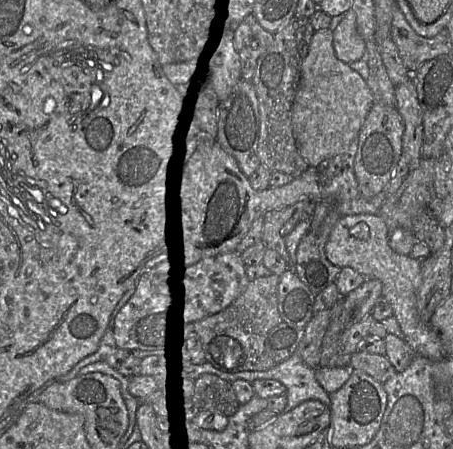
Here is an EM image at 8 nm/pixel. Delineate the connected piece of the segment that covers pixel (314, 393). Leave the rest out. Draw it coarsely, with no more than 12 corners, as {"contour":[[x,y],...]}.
{"contour":[[296,352],[265,371],[226,373],[203,362],[203,374],[230,383],[280,382],[284,413],[309,400],[330,406],[315,370]]}

